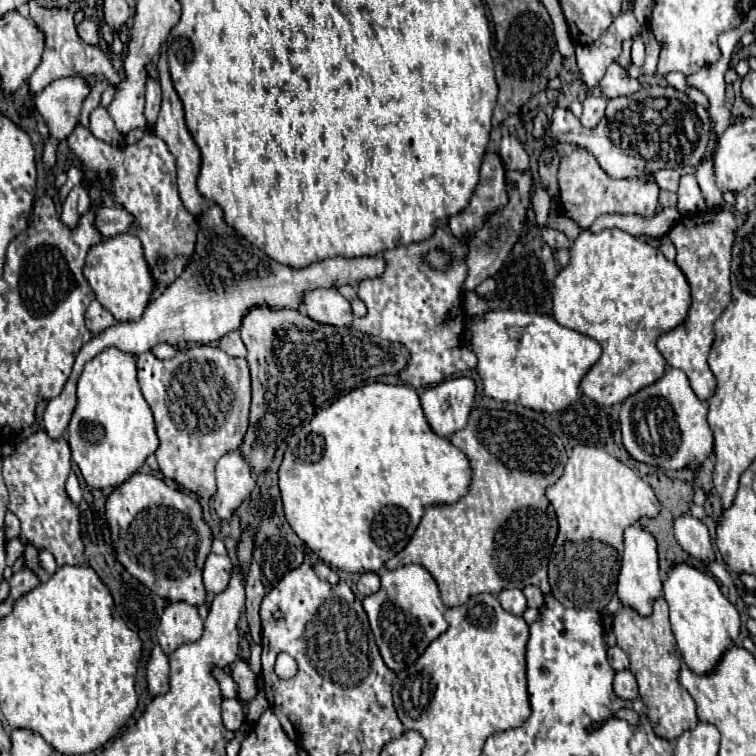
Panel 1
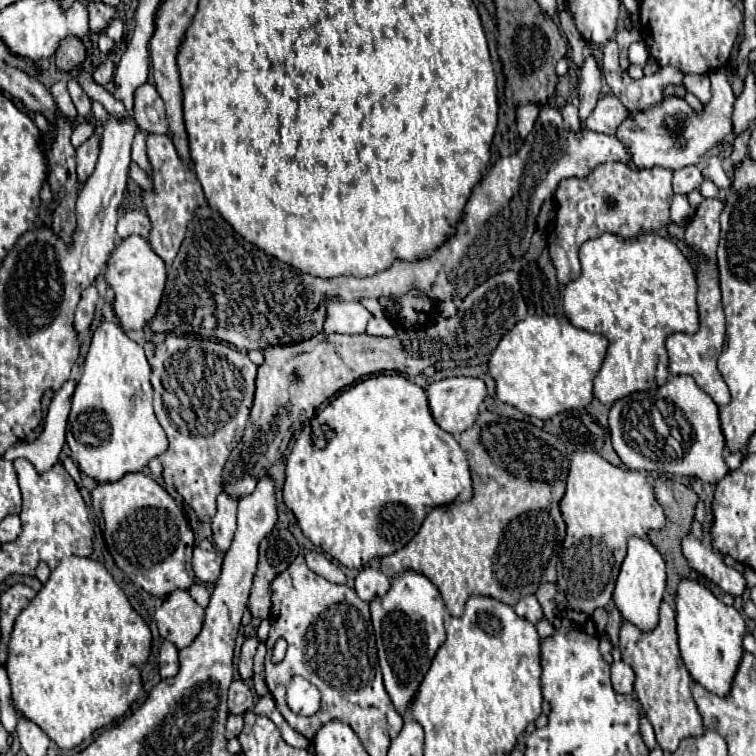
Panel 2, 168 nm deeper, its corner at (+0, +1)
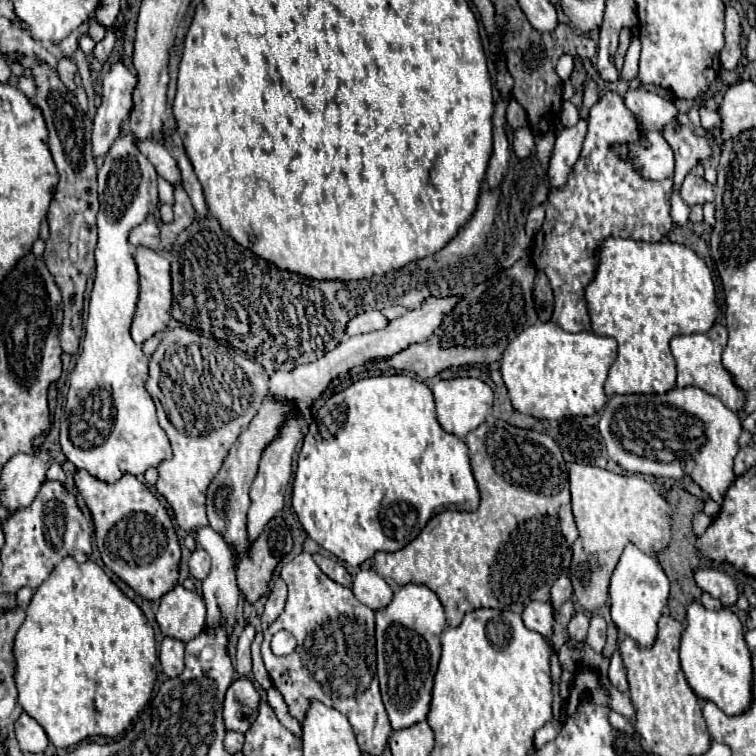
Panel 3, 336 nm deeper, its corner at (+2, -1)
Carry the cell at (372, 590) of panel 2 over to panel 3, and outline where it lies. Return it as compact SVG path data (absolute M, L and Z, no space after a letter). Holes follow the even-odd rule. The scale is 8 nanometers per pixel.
M373 569L359 571L355 575L355 579L353 579L353 593L363 605L371 607L373 611L387 607L391 603L391 599L393 599L391 587Z

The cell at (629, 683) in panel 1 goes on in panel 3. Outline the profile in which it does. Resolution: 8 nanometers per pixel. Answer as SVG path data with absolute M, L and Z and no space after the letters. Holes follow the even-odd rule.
M615 651L609 661L611 661L609 663L609 681L611 681L611 685L615 689L619 689L619 691L627 691L629 689L629 685L627 685L627 671L625 671L625 665L621 661L619 651Z

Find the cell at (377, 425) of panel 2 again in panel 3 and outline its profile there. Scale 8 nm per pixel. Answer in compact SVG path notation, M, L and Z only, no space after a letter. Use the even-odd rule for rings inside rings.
M399 373L399 375L373 375L373 377L357 379L349 387L327 397L327 401L315 413L315 421L309 425L309 433L314 437L321 435L321 439L305 439L303 441L303 447L299 453L299 467L295 471L295 481L293 481L293 509L295 509L303 529L307 531L307 535L313 541L317 541L323 549L333 553L337 559L345 561L347 565L357 567L363 561L371 559L377 551L399 551L399 549L403 549L407 543L411 543L421 533L421 529L427 525L427 521L443 509L457 507L463 511L475 511L479 507L479 491L477 491L477 483L473 481L473 473L471 473L469 449L467 449L463 439L447 433L439 425L439 421L435 417L433 393L417 377Z

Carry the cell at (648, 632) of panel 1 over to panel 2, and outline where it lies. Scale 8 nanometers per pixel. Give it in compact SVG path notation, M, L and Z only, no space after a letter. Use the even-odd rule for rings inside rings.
M661 603L659 625L651 631L641 631L637 625L623 621L619 633L621 659L629 663L635 671L635 695L641 701L641 707L655 729L657 743L663 751L675 751L683 737L697 737L705 731L701 715L691 697L691 675L685 669L675 633L675 611L669 603Z

